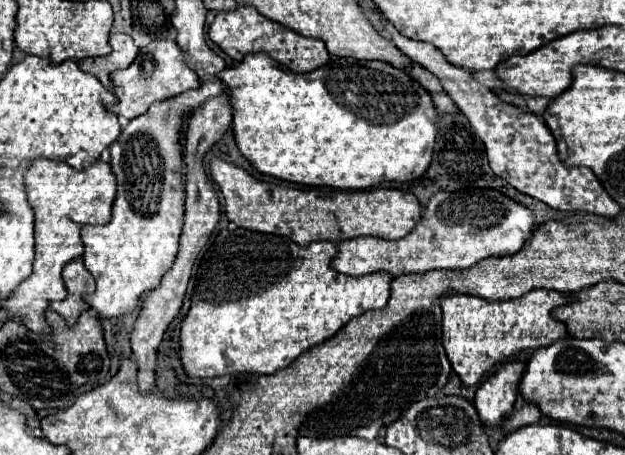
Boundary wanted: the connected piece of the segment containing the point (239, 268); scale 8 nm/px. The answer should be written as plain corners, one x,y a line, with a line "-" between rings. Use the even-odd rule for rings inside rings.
224,229
224,231
220,231
200,261
198,275
196,275
196,289
194,289
194,297
192,297
192,307
190,307
190,311
182,323
182,329
180,329
180,355
182,355
182,365
184,365
186,373
190,377
220,377
220,375
228,375
228,373
236,373
236,371
270,375
270,373
276,373
276,371
292,365
302,353
310,351
312,347
320,345
322,341
334,337
350,319
356,319
370,309
382,309
390,297
392,277
388,273
374,273
374,275
364,275
364,277
340,275
330,265
332,259
336,257
336,253
338,253
338,245
332,241
318,241
318,243
310,243
308,247
302,247
302,245
294,243
292,239
256,233
256,231
248,231
248,229
234,229
234,231

